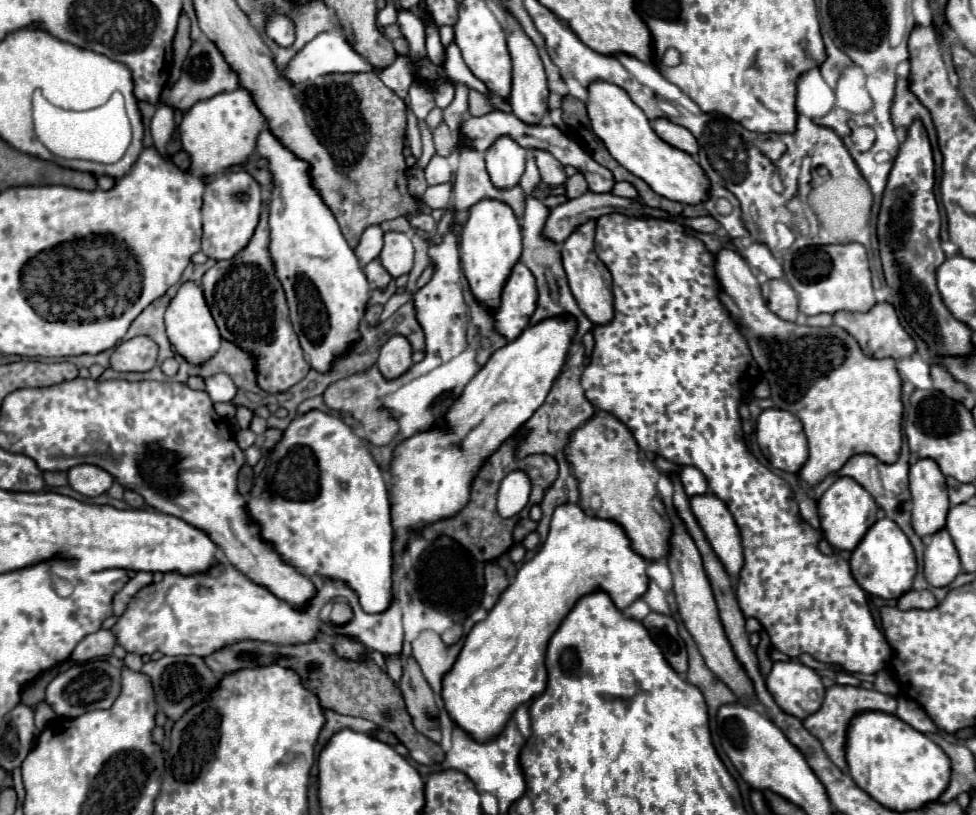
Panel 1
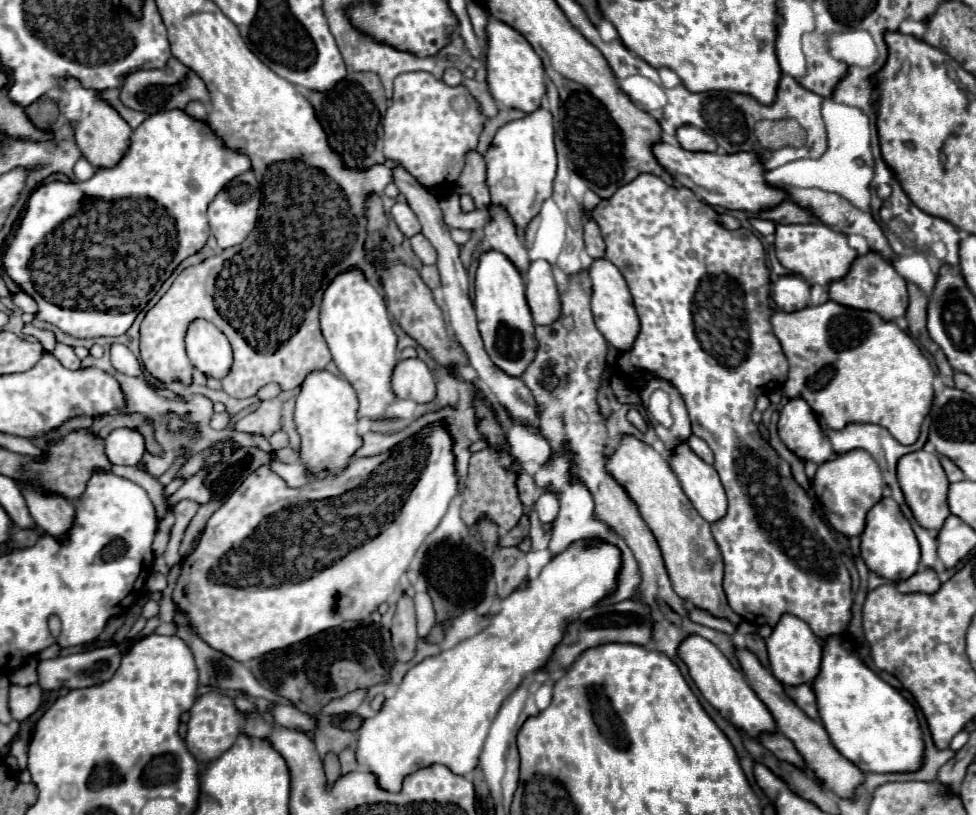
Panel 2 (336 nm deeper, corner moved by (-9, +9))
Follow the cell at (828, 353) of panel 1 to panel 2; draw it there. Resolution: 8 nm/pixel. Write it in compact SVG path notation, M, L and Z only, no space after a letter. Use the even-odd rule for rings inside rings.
M826 301L818 307L806 307L794 313L776 311L772 315L772 327L790 363L790 375L784 383L784 397L802 397L832 429L842 429L848 423L876 423L886 427L902 445L916 443L922 421L930 413L934 401L934 369L914 339L894 321L884 321L872 311L860 311Z

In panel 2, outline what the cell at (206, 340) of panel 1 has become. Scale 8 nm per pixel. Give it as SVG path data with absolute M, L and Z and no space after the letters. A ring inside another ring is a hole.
M196 319L186 333L186 351L192 365L206 377L224 379L232 367L232 347L226 335L210 321Z

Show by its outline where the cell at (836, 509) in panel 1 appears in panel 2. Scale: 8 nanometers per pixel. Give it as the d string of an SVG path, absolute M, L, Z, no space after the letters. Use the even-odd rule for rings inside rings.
M852 449L848 453L840 453L834 459L824 461L824 465L818 467L812 485L828 523L838 533L854 537L864 531L866 513L882 499L884 479L870 453L864 453L864 449Z

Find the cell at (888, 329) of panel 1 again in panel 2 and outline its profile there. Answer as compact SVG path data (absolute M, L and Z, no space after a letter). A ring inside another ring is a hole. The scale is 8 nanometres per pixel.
M872 251L866 255L858 255L850 265L850 271L842 279L832 281L828 285L828 293L830 299L840 305L874 311L886 321L894 321L902 317L908 307L908 291L904 277L890 265L890 261L880 257L880 253L872 253Z

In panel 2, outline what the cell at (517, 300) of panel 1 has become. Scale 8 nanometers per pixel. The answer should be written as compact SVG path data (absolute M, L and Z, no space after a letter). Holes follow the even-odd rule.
M532 261L526 273L526 299L536 325L552 325L560 317L560 297L548 261Z

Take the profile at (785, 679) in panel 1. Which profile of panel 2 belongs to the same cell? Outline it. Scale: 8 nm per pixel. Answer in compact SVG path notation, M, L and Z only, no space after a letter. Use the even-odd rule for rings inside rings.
M784 613L780 621L774 625L772 635L766 639L768 655L770 655L770 667L774 677L786 685L800 685L800 683L812 683L814 677L820 671L820 659L822 659L822 645L818 637L812 633L808 623L800 621L798 617L792 617L790 613Z

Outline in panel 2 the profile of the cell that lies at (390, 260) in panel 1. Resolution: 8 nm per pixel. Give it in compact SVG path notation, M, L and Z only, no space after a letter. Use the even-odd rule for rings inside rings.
M422 233L414 235L414 237L410 239L410 243L412 243L414 253L422 259L424 265L434 265L434 263L436 263L436 249L432 249L432 243L430 243Z

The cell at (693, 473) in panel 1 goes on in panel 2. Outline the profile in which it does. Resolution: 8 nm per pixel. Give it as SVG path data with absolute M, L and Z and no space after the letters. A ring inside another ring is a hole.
M690 435L688 437L688 445L690 445L690 449L702 459L702 461L706 461L706 463L714 463L714 455L712 455L712 449L700 439L700 437L696 437L696 435Z

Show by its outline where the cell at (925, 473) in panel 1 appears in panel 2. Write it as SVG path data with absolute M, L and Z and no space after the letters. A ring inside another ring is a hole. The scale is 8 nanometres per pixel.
M920 449L920 451L914 451L914 453L900 457L900 461L898 461L898 483L900 483L900 489L904 493L906 505L910 507L916 521L920 525L924 525L924 529L936 529L938 531L944 525L946 517L950 515L948 503L946 503L948 479L946 479L946 473L938 461L938 455Z

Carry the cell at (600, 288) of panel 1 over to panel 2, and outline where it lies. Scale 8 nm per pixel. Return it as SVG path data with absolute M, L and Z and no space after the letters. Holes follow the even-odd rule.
M606 259L594 261L590 267L590 279L592 279L592 313L598 331L604 335L604 339L618 351L632 349L638 333L640 333L640 319L636 315L632 295L628 291L628 285L622 277L622 273Z

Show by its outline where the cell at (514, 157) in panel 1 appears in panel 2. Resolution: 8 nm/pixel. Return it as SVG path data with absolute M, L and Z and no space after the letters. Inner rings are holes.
M492 207L488 209L488 213L490 221L484 227L482 245L504 253L512 261L512 265L516 265L516 269L520 269L520 273L524 275L530 265L530 259L520 235L516 233L514 223L510 221L508 213L502 207Z

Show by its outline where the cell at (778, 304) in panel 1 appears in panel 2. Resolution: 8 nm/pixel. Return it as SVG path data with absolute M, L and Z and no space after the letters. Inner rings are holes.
M798 275L780 277L772 287L774 305L780 311L792 313L810 305L810 285Z

